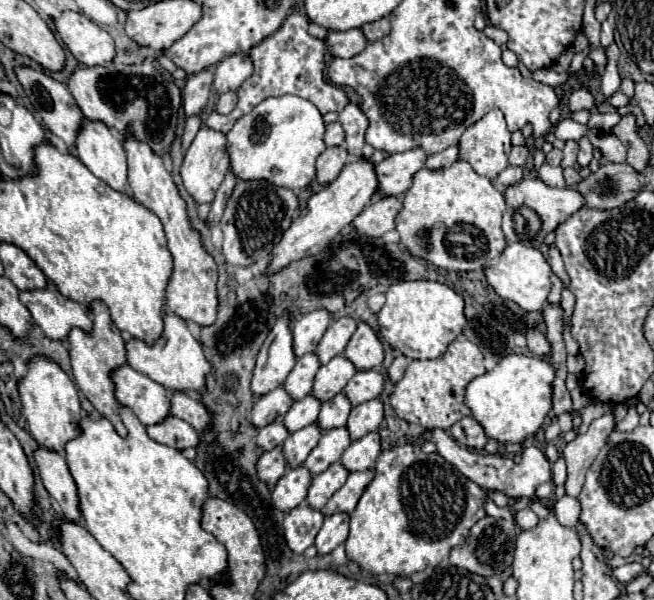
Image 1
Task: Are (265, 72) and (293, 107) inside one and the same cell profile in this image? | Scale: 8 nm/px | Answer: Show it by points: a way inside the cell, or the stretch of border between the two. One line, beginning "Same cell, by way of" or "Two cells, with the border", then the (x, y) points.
Two cells, with the border (236, 123), (244, 114), (251, 112), (252, 108), (257, 106), (262, 100), (285, 95), (299, 96), (304, 98), (304, 100), (309, 100), (323, 115)

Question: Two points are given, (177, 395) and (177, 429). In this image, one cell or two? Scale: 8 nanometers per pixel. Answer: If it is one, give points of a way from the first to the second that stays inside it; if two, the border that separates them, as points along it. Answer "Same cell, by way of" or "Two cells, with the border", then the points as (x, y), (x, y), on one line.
Two cells, with the border (170, 415), (177, 416), (178, 418), (184, 420), (184, 422), (188, 422), (188, 424), (190, 424), (190, 426), (193, 426), (198, 433)

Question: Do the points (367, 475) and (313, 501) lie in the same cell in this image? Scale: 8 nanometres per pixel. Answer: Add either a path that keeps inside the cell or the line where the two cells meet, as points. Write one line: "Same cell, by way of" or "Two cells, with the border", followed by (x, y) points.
Two cells, with the border (322, 511), (322, 508), (328, 503), (334, 492), (346, 483), (349, 473)

